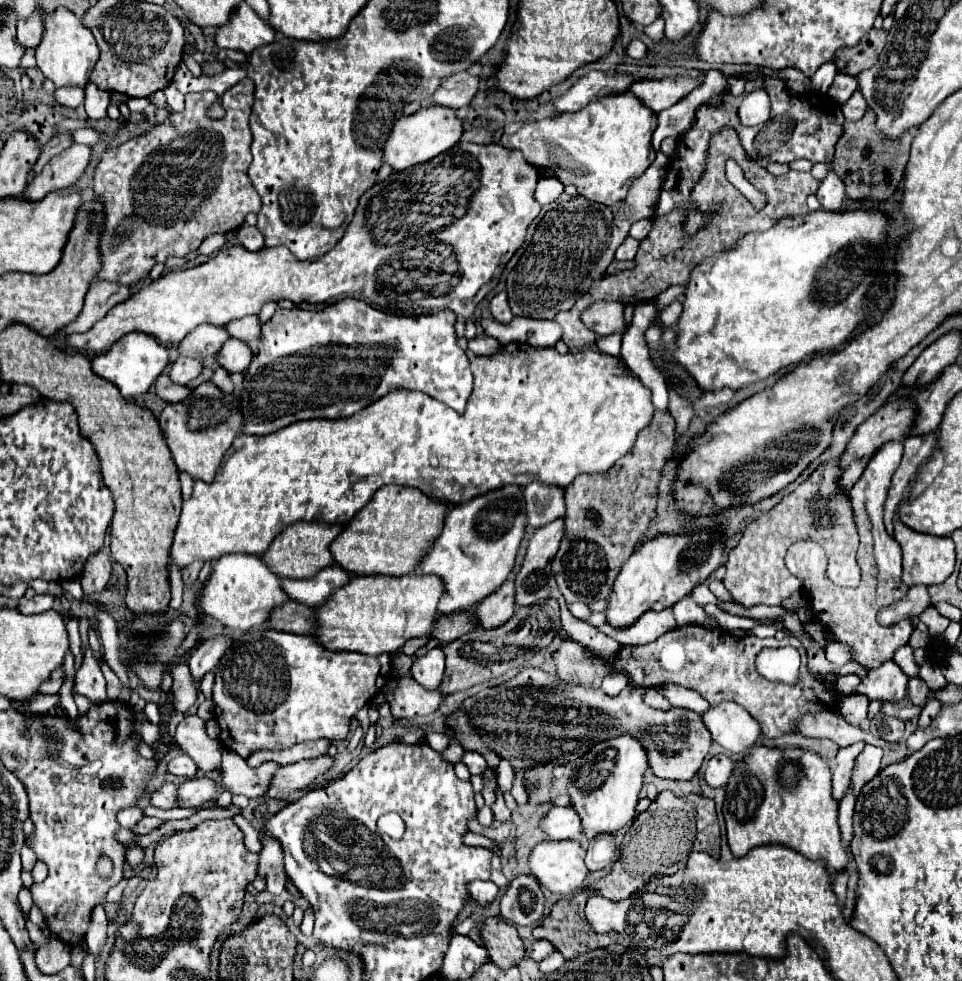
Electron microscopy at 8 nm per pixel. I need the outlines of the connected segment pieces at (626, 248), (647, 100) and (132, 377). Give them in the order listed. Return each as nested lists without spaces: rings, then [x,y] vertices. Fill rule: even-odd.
[[[631,236],[625,238],[625,242],[615,252],[615,260],[633,260],[637,254],[637,248],[639,248],[639,240],[635,240]]]
[[[675,76],[675,78],[663,78],[663,80],[635,80],[629,90],[647,108],[651,108],[653,112],[661,112],[677,104],[699,84],[701,80],[695,80],[691,76]]]
[[[129,334],[125,338],[121,338],[117,344],[113,344],[113,348],[107,348],[105,352],[97,354],[91,360],[91,368],[97,376],[101,376],[103,380],[115,384],[121,392],[123,398],[131,400],[139,394],[145,394],[157,380],[157,376],[165,370],[169,362],[169,352],[165,346],[157,344],[153,336],[145,336],[145,334]]]

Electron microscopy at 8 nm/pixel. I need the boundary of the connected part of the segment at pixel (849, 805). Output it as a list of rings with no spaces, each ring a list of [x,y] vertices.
[[[849,788],[841,802],[841,808],[839,808],[839,830],[841,830],[841,840],[847,850],[851,844],[851,838],[853,838],[853,808],[855,808],[855,798]]]

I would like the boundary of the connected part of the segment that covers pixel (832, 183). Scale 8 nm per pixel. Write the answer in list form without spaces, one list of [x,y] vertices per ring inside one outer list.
[[[829,170],[827,178],[821,182],[815,196],[821,202],[823,210],[839,212],[843,208],[843,202],[845,202],[845,184],[841,182],[841,178],[833,170]]]

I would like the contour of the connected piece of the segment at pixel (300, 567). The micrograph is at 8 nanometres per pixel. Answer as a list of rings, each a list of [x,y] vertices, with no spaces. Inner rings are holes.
[[[297,522],[285,528],[281,536],[275,536],[273,544],[267,548],[267,552],[261,554],[261,560],[277,572],[281,578],[313,578],[319,570],[333,564],[333,558],[329,554],[329,544],[335,540],[335,536],[341,532],[341,526],[337,524],[321,524],[321,522]]]

